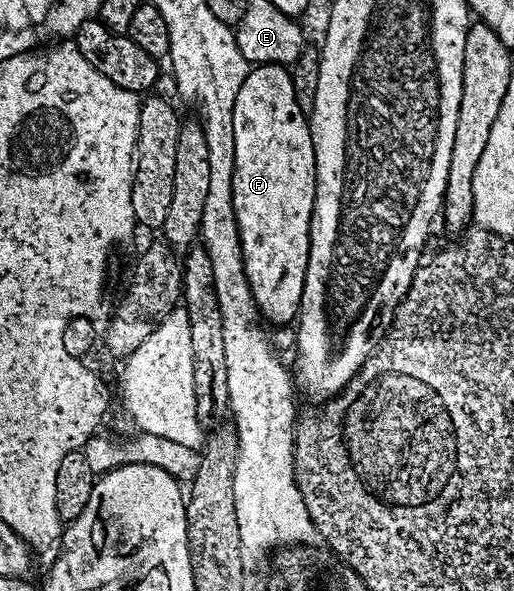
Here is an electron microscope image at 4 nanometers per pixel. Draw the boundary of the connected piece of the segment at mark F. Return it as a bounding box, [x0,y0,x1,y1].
[232,64,316,323]

